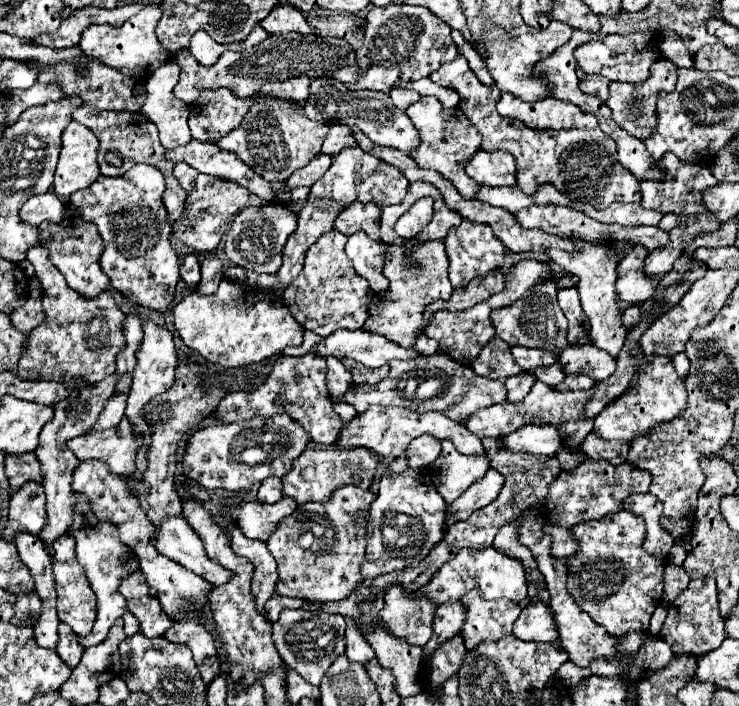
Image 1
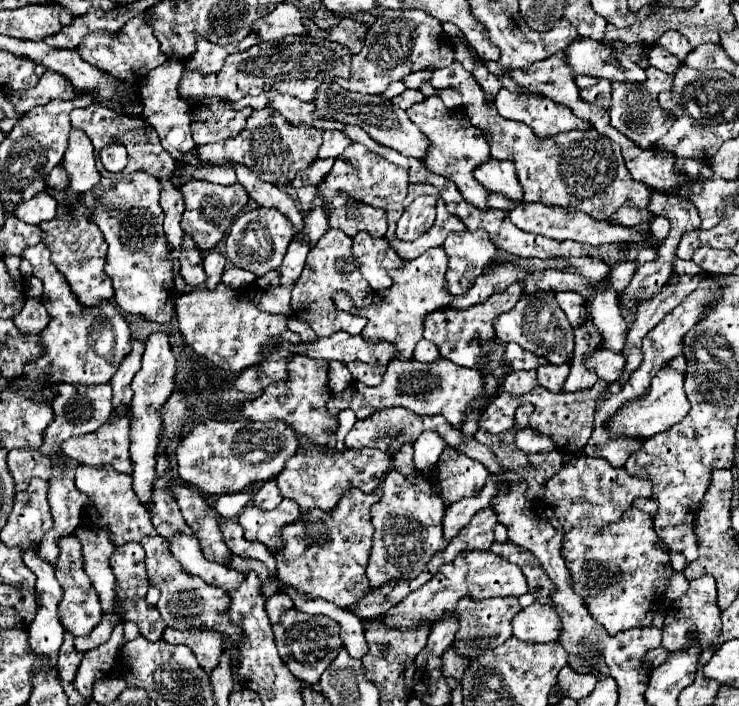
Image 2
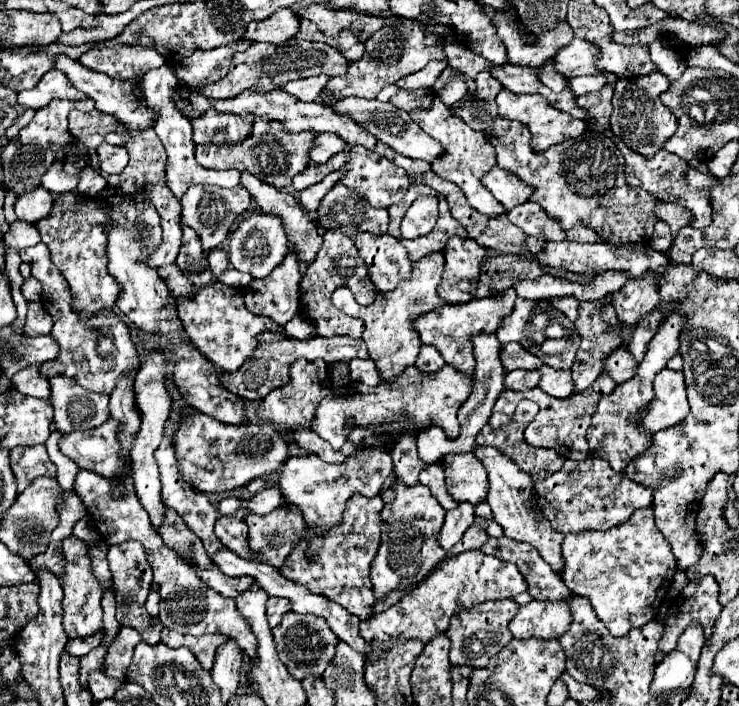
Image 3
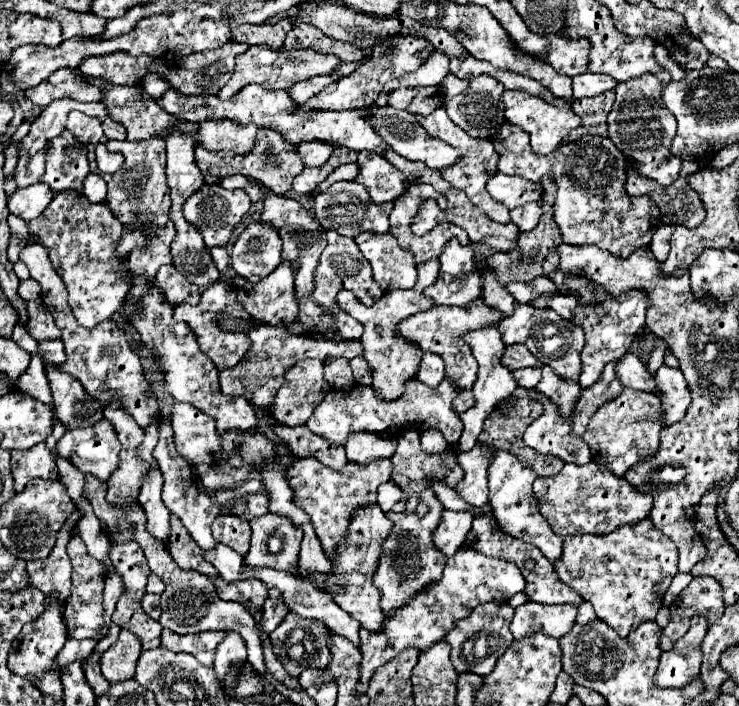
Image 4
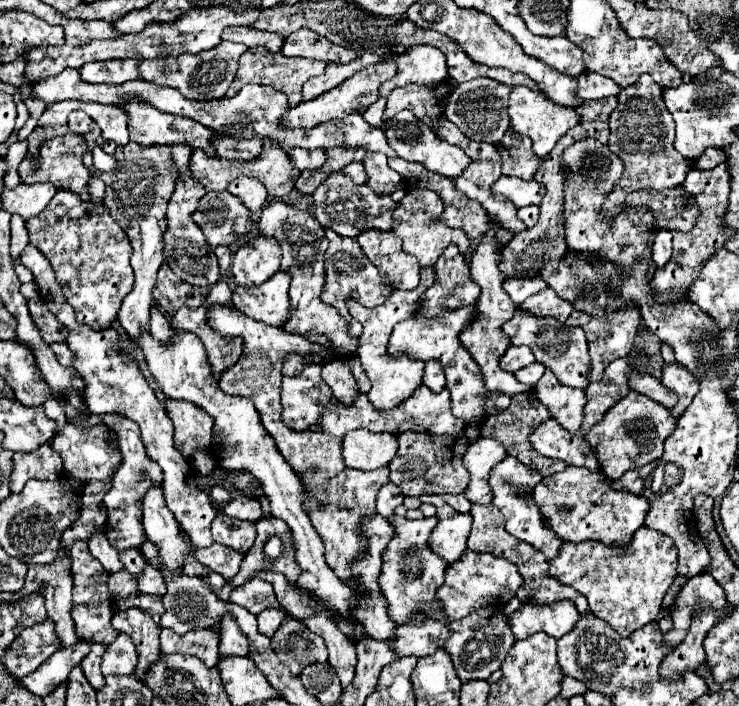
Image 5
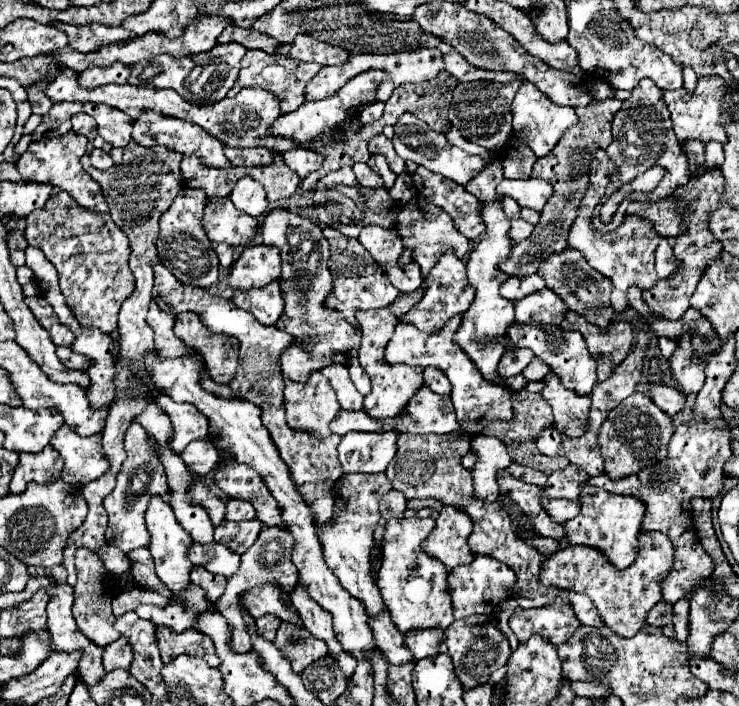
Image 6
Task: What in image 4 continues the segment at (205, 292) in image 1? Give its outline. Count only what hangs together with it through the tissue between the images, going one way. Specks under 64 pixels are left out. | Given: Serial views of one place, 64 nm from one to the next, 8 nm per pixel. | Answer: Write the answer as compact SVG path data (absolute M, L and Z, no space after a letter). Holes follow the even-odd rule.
M210 248L210 256L212 256L212 260L214 260L214 264L216 264L216 268L220 272L224 272L228 268L230 256L228 256L228 250L226 248Z

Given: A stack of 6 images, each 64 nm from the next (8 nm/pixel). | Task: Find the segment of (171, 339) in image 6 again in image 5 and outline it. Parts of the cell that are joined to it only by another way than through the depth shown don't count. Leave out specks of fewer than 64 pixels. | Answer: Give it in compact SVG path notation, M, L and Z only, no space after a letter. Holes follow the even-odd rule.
M158 312L150 314L150 332L158 340L168 340L174 334L172 328L170 328L170 322L162 314L158 314Z

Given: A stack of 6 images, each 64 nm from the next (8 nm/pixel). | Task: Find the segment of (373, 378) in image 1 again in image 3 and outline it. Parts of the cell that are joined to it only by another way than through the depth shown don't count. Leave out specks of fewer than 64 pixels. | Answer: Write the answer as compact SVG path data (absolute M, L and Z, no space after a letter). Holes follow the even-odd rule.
M352 360L350 362L350 378L368 386L378 386L382 382L382 376L372 364L372 360Z

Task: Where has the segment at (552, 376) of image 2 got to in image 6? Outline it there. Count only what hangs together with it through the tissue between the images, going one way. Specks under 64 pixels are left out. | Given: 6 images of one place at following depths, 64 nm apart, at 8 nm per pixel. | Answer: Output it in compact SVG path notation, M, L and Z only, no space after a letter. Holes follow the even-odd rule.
M548 372L542 384L540 396L554 412L554 426L568 436L582 436L588 422L590 396L582 396L564 388L554 372Z

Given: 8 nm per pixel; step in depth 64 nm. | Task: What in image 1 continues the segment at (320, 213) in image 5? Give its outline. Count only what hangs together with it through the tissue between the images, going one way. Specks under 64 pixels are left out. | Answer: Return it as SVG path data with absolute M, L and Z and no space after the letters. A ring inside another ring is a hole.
M348 204L348 208L336 218L336 230L346 236L362 230L372 240L380 240L380 210L376 204Z

